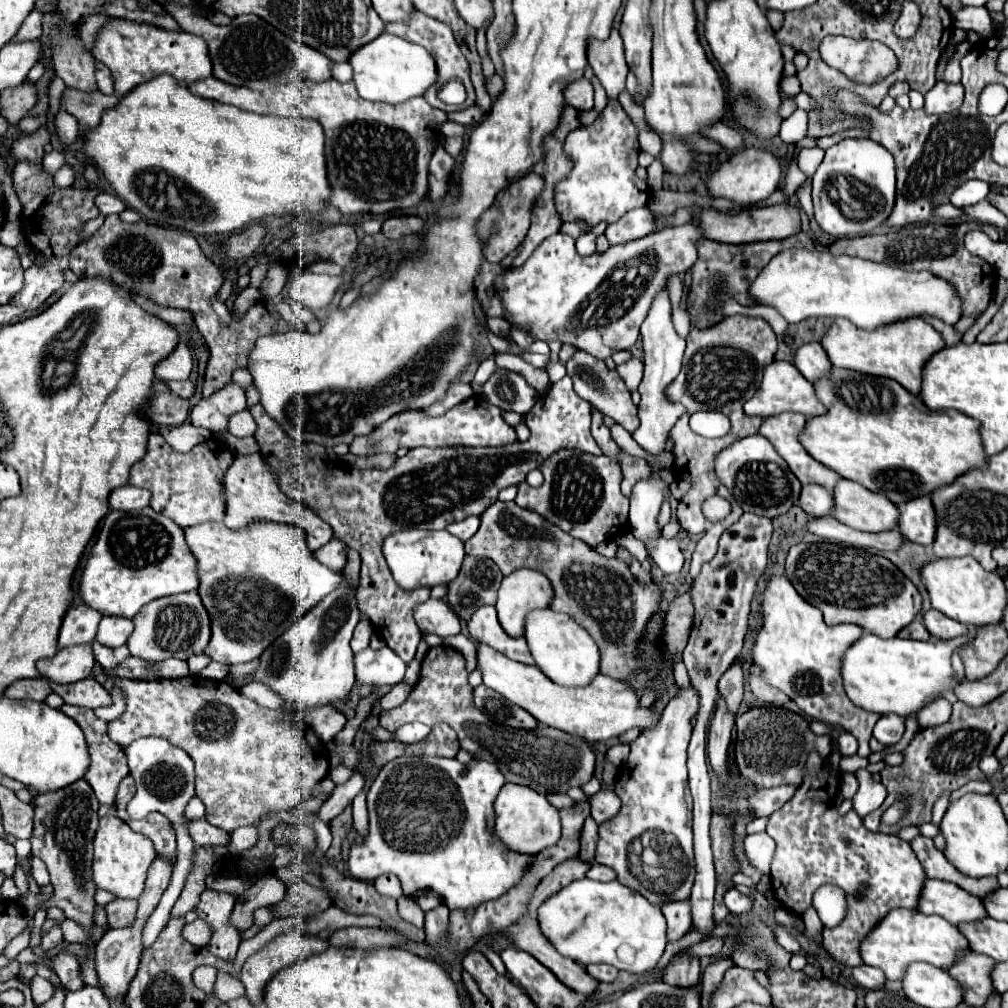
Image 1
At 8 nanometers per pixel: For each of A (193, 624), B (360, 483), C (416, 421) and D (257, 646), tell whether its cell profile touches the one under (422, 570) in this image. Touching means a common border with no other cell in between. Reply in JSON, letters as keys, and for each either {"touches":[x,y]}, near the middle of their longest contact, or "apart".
{"A":"apart","B":{"touches":[406,529]},"C":"apart","D":"apart"}

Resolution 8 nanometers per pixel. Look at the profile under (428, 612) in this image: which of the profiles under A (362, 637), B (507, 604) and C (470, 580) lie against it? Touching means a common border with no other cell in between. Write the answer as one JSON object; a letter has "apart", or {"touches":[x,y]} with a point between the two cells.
{"A":"apart","B":"apart","C":{"touches":[452,609]}}

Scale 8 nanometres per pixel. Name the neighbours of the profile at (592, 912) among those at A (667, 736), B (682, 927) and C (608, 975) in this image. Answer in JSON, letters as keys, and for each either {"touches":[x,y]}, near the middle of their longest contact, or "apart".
{"A":{"touches":[637,892]},"B":{"touches":[666,923]},"C":{"touches":[604,963]}}

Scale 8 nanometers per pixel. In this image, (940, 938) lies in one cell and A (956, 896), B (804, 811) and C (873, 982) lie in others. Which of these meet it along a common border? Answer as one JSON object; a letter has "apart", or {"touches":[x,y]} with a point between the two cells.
{"A":{"touches":[937,915]},"B":{"touches":[875,925]},"C":{"touches":[876,968]}}

